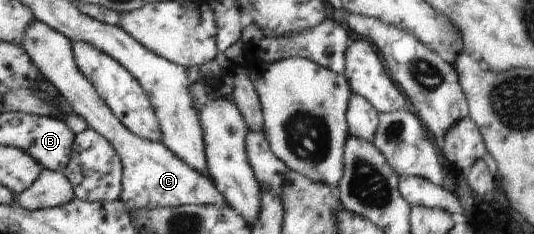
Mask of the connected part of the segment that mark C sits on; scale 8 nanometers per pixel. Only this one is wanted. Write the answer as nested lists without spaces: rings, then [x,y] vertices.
[[[34,20],[26,30],[21,46],[36,62],[44,80],[50,81],[57,88],[58,94],[67,100],[71,109],[88,123],[88,127],[101,134],[118,153],[124,168],[124,180],[121,180],[121,190],[124,192],[119,196],[122,203],[130,202],[128,206],[139,209],[180,205],[224,206],[223,193],[212,178],[192,169],[162,141],[154,142],[140,138],[123,125],[120,118],[116,117],[102,100],[92,82],[80,72],[69,38],[43,22]]]

